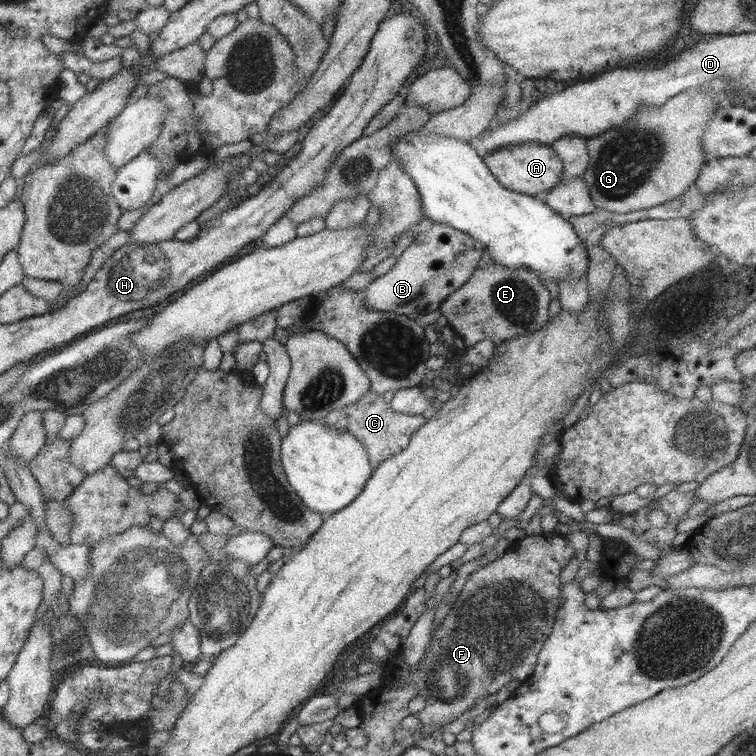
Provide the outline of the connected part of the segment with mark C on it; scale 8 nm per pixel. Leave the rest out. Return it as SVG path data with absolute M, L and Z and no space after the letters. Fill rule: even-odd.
M367 391L357 402L328 412L324 416L323 422L327 424L327 427L331 426L341 432L353 434L363 444L371 468L375 469L380 462L396 455L407 446L413 432L427 422L427 415L409 416L393 412L390 403L385 402L382 395Z

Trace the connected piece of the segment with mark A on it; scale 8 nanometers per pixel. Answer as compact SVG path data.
M525 142L525 144L511 144L505 148L497 148L487 153L483 157L483 162L501 186L527 196L549 191L561 180L563 174L563 164L557 158L557 154L549 145L539 142Z

